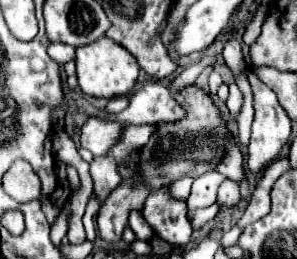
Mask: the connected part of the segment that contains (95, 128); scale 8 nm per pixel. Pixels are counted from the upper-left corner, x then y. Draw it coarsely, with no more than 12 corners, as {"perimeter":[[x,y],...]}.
{"perimeter":[[91,117],[81,129],[81,147],[103,155],[123,127]]}

